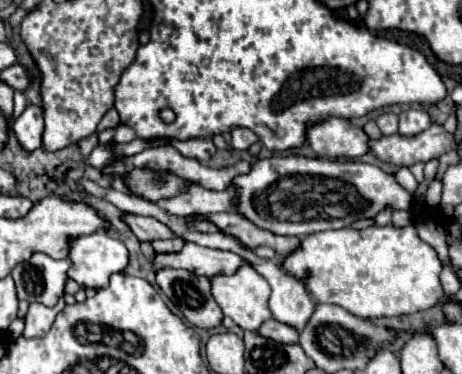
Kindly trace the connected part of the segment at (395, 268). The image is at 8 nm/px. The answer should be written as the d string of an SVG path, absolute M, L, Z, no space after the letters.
M393 225L387 227L367 227L367 229L337 229L329 233L315 233L309 237L301 237L301 249L297 253L291 253L285 257L285 265L293 269L293 273L301 273L301 269L313 269L317 273L317 281L313 285L305 285L311 295L319 303L335 303L353 313L355 317L395 317L395 315L407 315L417 311L427 311L439 303L439 299L445 295L439 273L443 269L441 259L437 257L437 251L419 239L413 225L395 229Z

